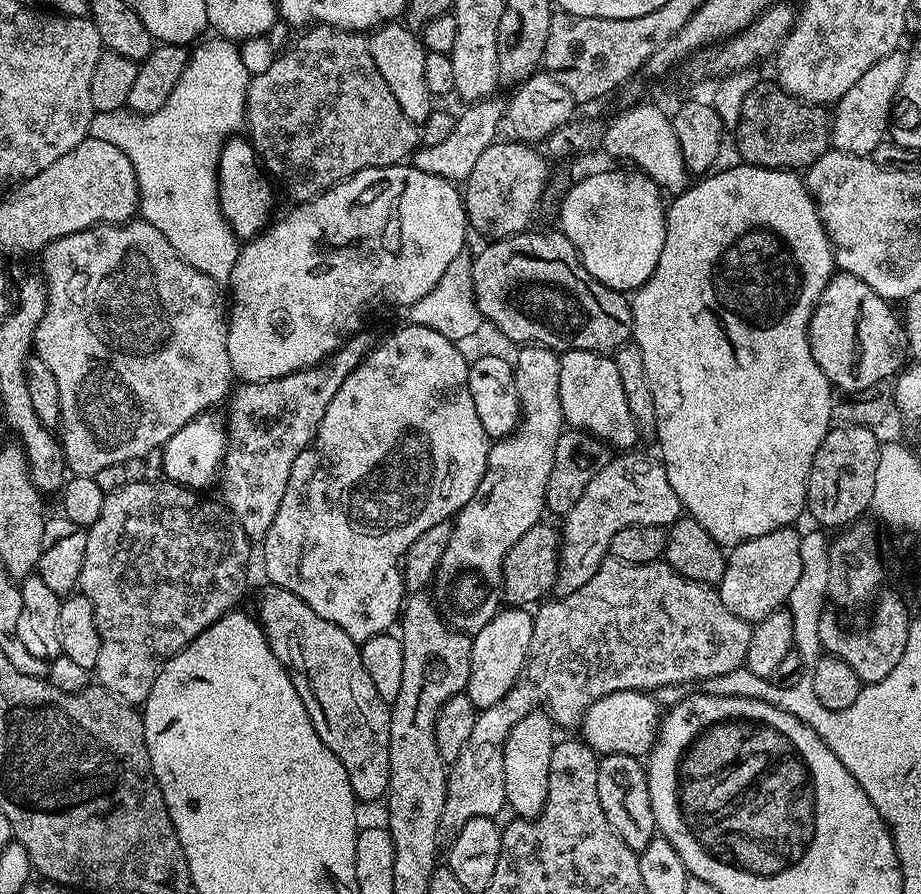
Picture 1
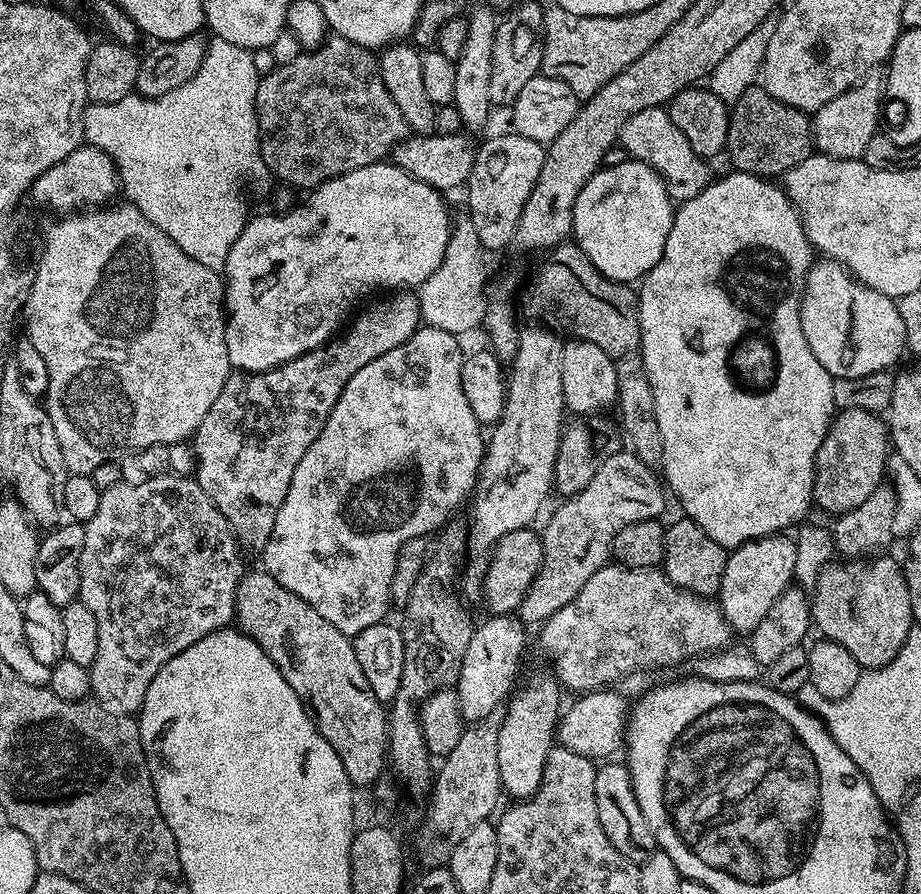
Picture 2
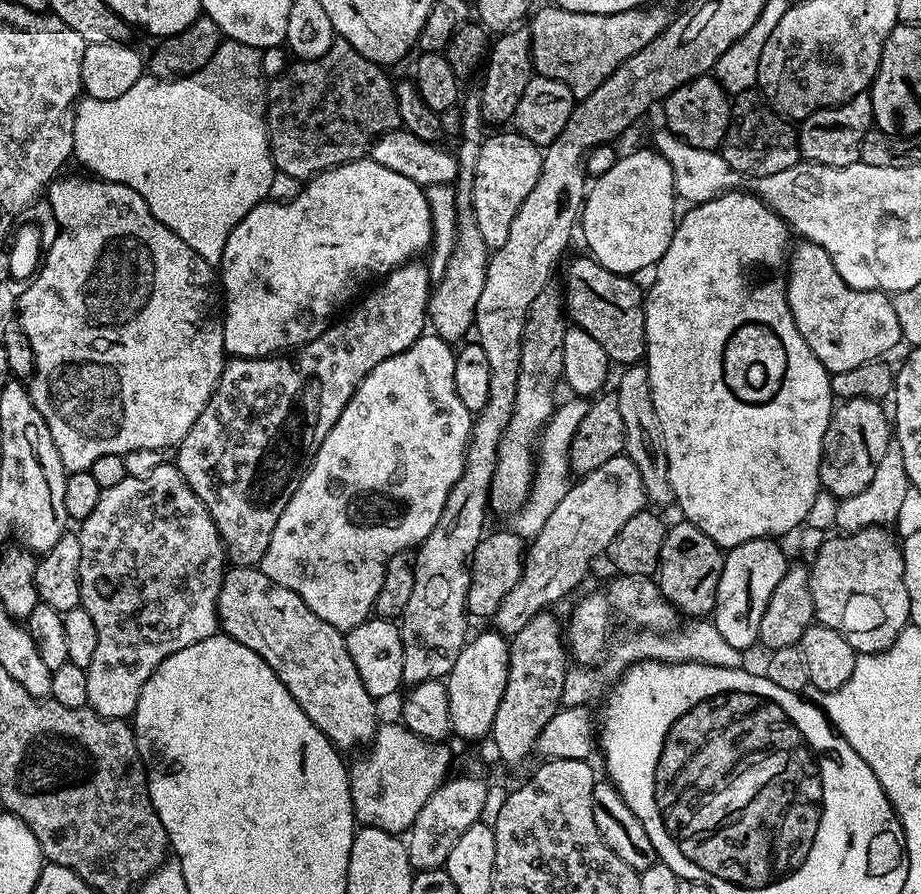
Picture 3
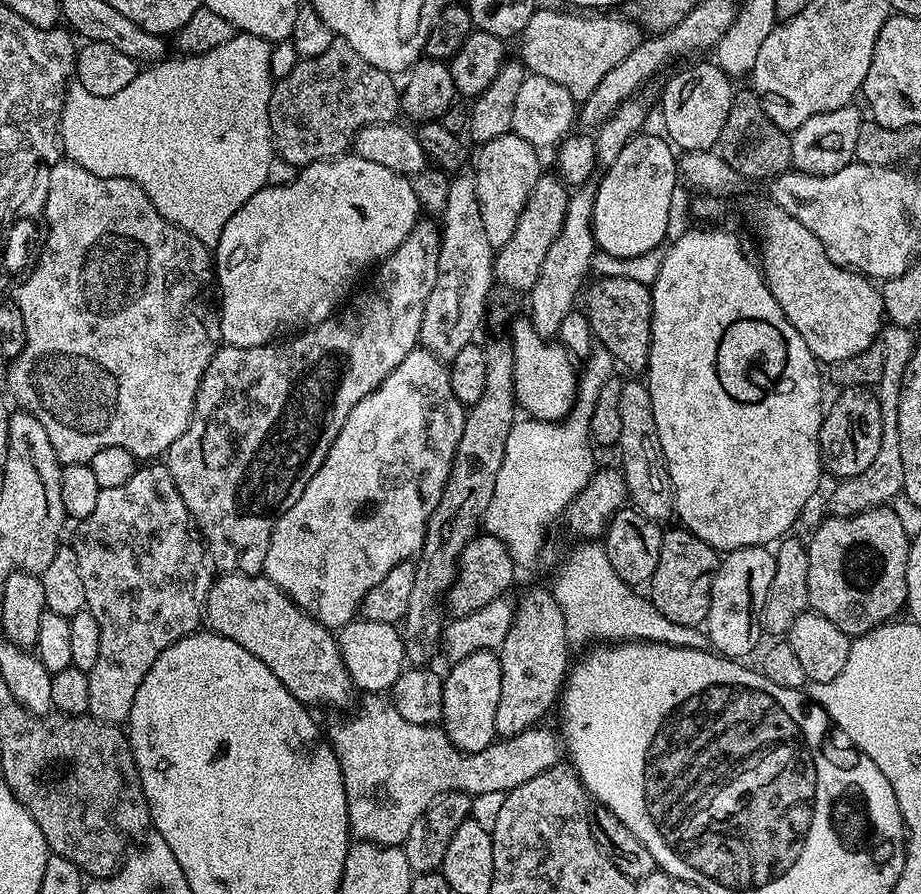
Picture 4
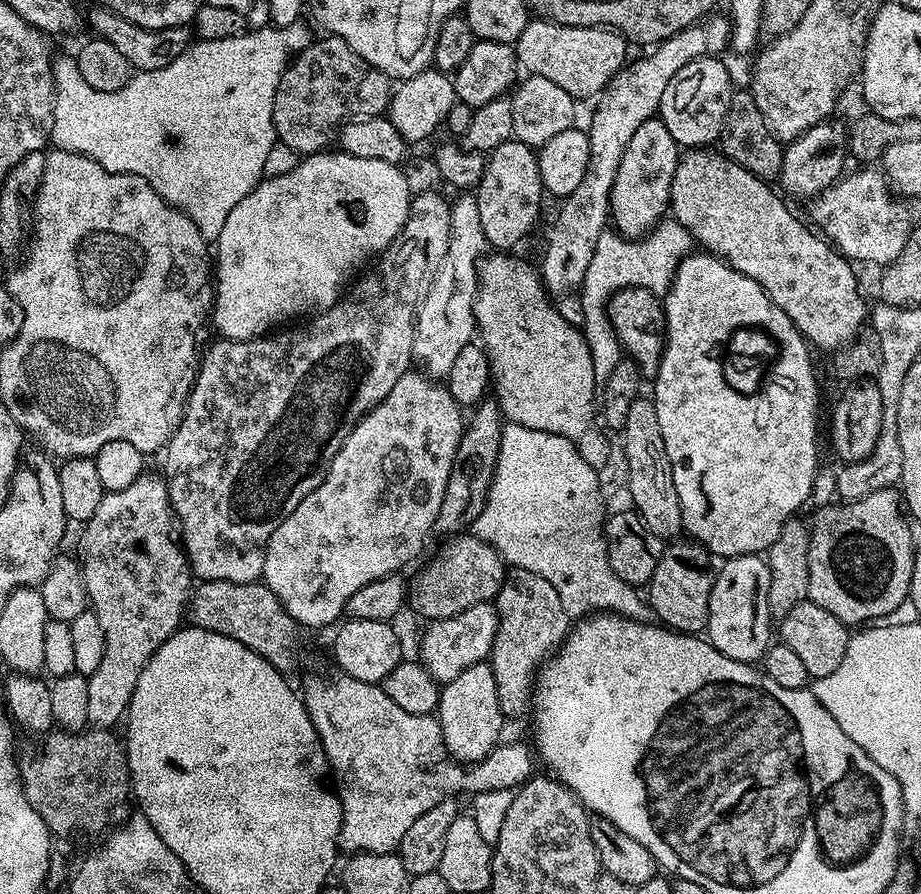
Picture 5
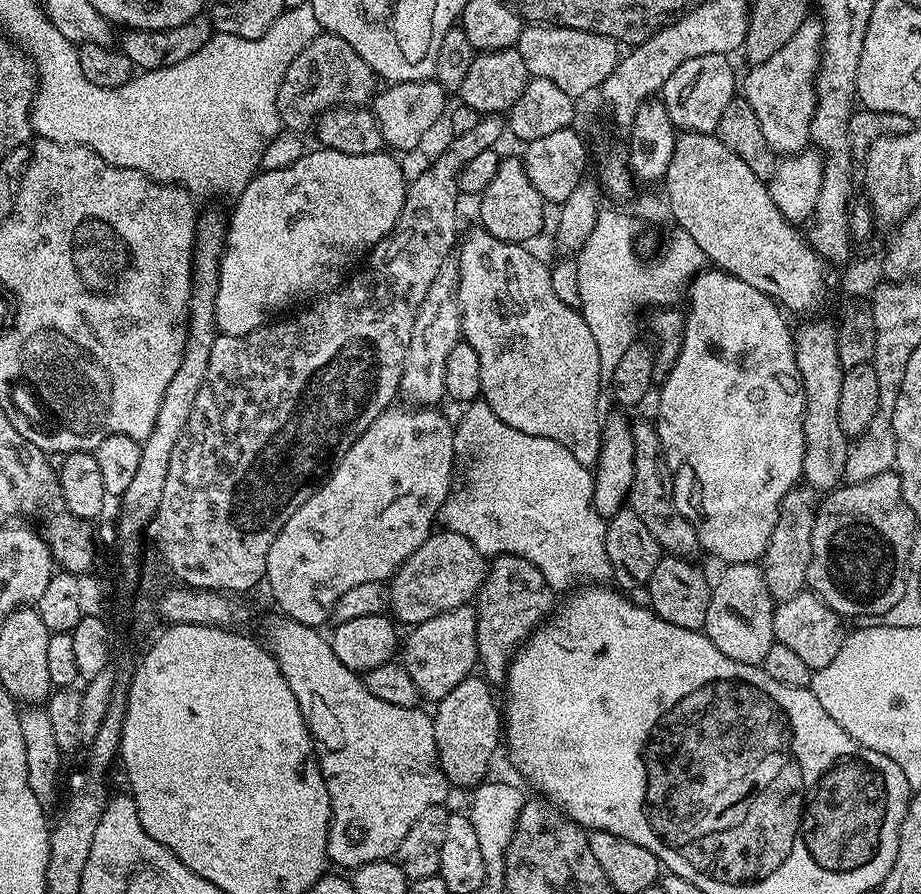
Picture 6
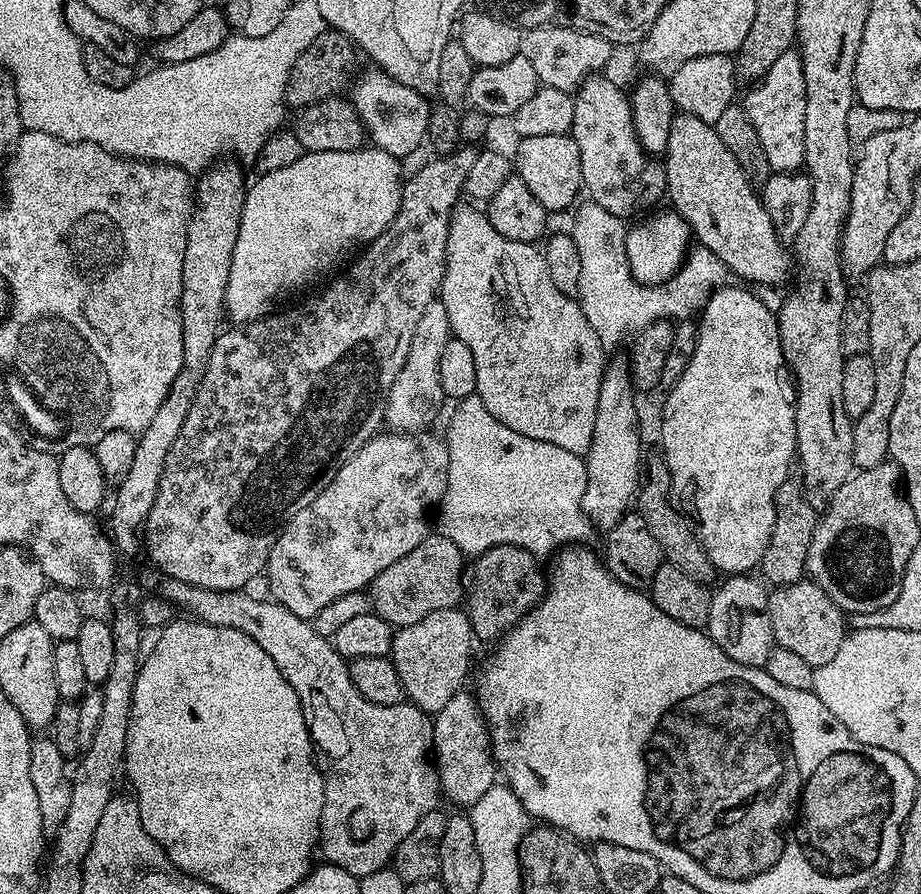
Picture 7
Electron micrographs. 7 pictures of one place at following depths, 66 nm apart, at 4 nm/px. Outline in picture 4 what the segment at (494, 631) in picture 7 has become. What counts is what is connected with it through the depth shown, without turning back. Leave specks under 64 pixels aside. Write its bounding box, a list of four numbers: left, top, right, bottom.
[494,588,570,738]

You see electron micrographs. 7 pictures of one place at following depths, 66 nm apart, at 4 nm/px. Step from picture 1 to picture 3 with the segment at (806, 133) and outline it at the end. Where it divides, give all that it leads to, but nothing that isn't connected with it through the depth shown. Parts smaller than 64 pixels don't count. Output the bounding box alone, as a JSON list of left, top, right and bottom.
[722,91,801,176]

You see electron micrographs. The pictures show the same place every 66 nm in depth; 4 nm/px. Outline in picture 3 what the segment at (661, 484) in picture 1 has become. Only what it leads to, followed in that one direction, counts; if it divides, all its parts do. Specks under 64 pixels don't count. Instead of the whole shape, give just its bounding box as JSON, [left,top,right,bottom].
[494,454,648,638]

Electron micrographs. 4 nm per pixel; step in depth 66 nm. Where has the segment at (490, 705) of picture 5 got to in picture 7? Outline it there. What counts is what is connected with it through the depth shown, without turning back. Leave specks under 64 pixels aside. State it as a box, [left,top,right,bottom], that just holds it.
[431,690,498,810]

